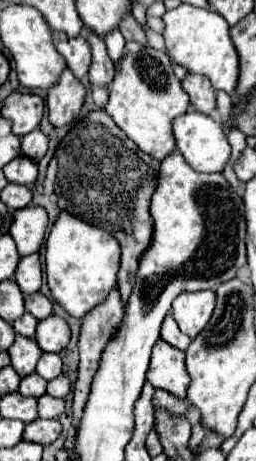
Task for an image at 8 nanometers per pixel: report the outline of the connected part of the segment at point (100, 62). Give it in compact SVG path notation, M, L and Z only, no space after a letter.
M89 32L87 40L91 44L93 50L93 62L91 62L91 70L89 70L89 84L91 86L101 86L107 88L113 82L113 74L115 74L115 66L105 50L105 42L101 38L97 38L97 34Z

